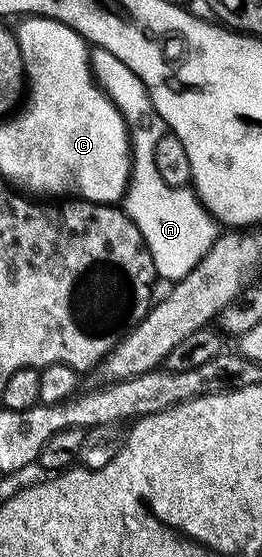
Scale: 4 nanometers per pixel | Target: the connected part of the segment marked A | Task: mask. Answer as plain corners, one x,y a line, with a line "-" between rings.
95,49
91,53
91,71
99,83
99,88
121,111
131,138
131,180
127,182
122,208
131,216
133,223
137,223
137,231
141,231
145,239
156,274
177,282
189,275
189,271
197,267
209,247
213,247
217,236
217,223
200,203
192,188
171,188
158,174
157,166
153,164
153,155
159,138
155,125
160,124
160,119
147,90
137,87
135,73
125,63
121,63
117,55
104,49

